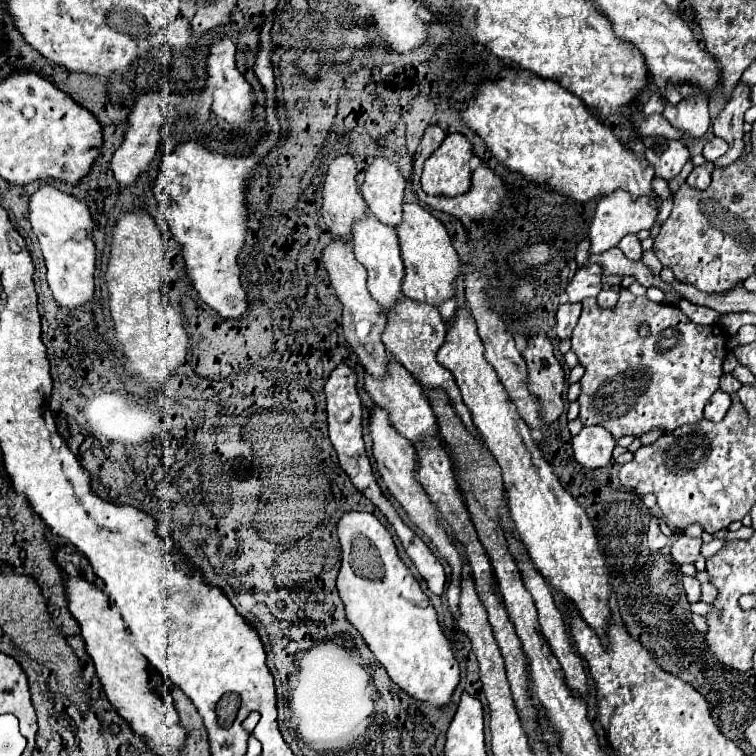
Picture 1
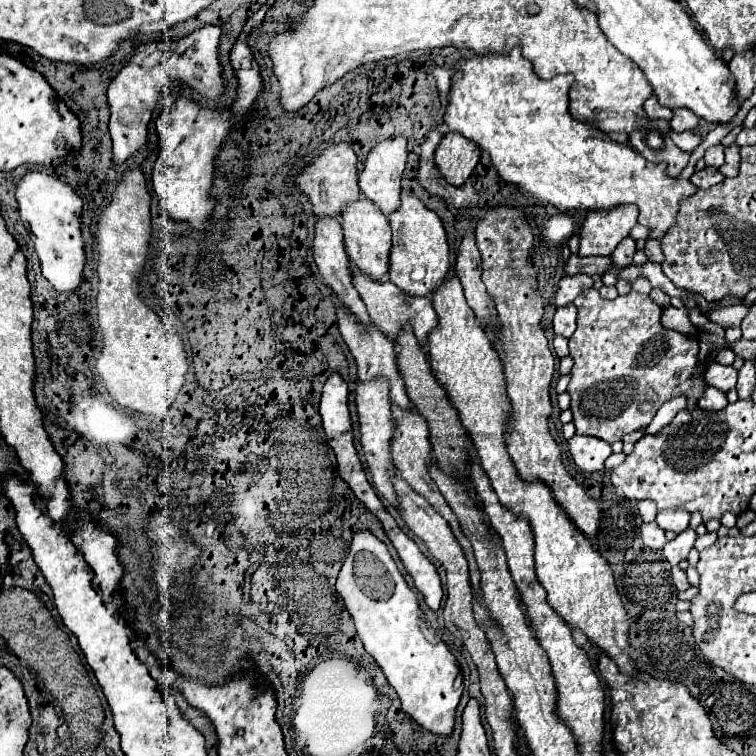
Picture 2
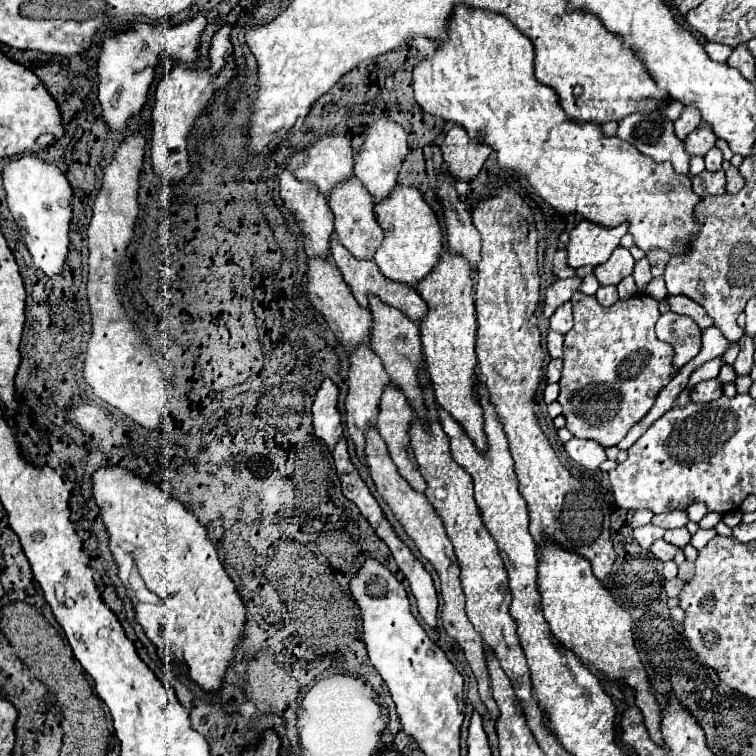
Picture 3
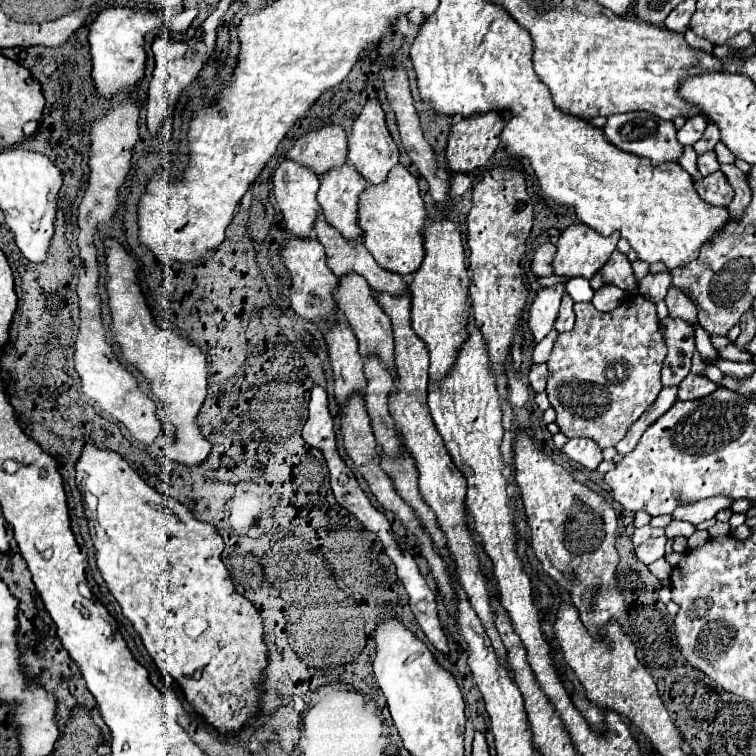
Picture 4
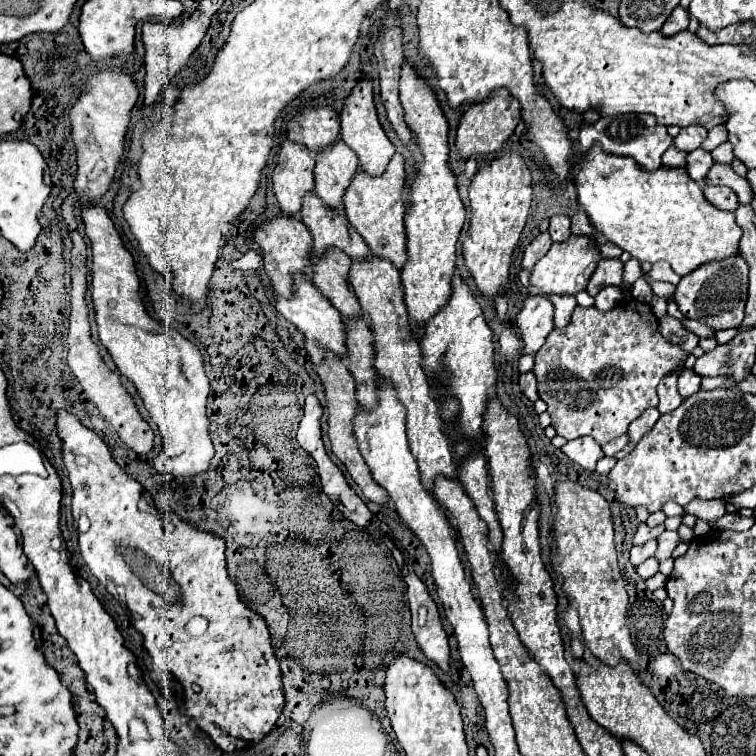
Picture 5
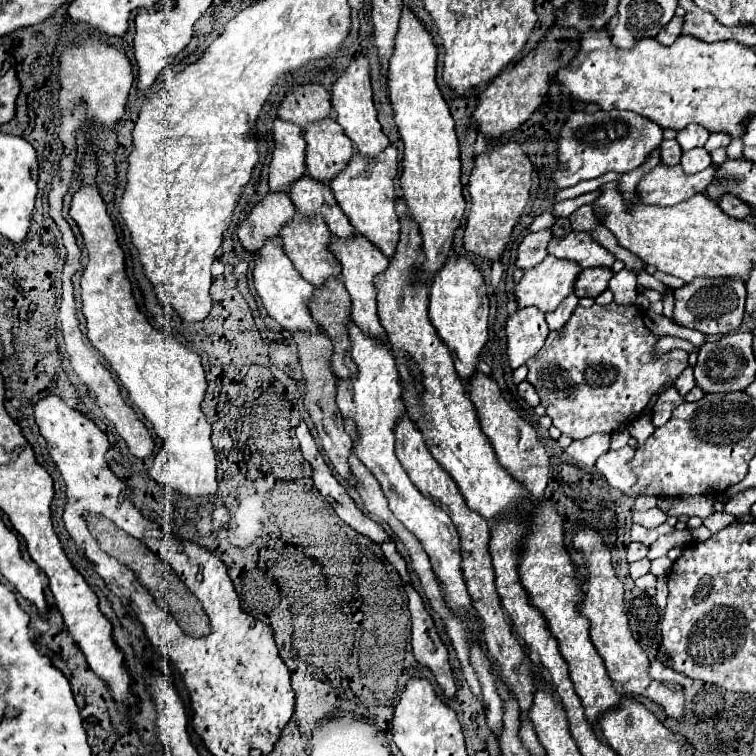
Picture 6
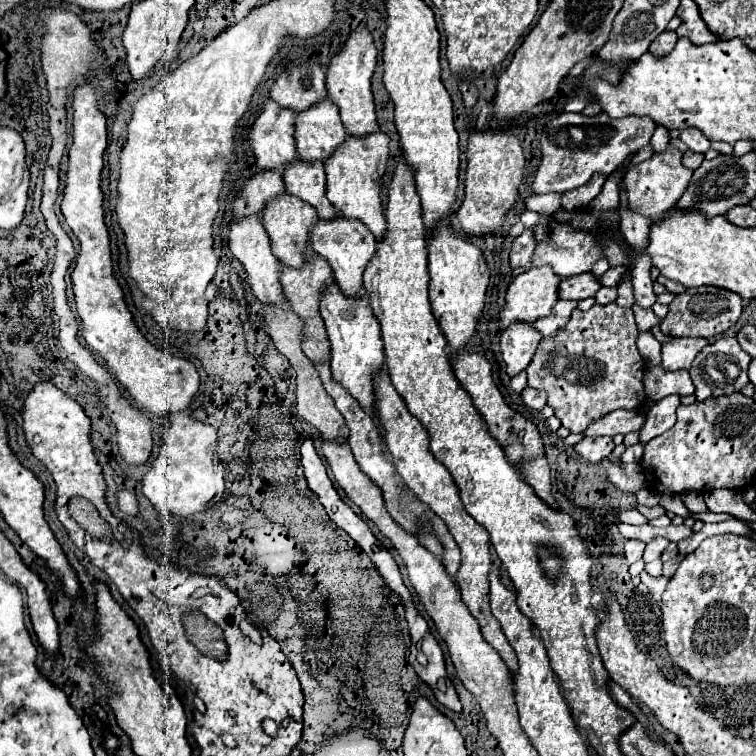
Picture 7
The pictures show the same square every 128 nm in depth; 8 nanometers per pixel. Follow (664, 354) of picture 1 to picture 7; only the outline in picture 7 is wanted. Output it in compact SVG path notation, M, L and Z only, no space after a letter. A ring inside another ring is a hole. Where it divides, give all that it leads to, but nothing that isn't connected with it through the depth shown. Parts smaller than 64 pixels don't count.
M594 304L588 312L574 310L568 324L556 332L556 336L542 338L538 344L536 356L532 358L530 366L526 368L528 374L528 386L536 390L544 390L548 394L548 406L554 410L554 416L562 422L564 428L568 428L574 434L584 434L588 424L594 420L600 420L602 416L624 408L624 410L638 410L646 402L646 390L644 390L644 360L640 358L640 352L636 348L638 328L634 322L634 312L630 308L620 308L618 304Z

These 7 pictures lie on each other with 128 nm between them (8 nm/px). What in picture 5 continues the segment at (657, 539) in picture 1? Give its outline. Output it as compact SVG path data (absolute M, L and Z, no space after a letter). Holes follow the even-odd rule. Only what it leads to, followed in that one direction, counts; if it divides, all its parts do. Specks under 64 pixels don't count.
M638 524L638 530L634 534L634 544L644 544L644 542L648 542L652 538L658 538L662 532L664 532L664 524L660 524L656 528L650 528L646 524Z

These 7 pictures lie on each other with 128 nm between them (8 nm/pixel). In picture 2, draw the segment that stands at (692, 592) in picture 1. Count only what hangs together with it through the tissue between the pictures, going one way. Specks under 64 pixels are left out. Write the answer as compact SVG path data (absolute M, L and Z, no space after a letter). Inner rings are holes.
M678 566L672 568L672 578L674 578L674 584L676 584L676 588L678 588L680 592L684 592L684 590L690 588L690 582L688 582L688 578L686 578L686 572L680 570Z

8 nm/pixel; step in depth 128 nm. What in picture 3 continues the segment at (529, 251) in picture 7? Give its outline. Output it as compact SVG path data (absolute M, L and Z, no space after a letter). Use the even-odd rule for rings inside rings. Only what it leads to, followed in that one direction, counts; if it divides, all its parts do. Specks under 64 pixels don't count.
M558 250L554 256L554 274L558 278L570 278L576 274L576 270L570 266L568 268L568 252L566 250Z

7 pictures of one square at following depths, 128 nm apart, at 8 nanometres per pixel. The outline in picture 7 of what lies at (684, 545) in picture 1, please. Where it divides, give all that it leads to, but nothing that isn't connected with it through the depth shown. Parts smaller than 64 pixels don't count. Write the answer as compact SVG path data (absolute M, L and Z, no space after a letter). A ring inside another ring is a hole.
M628 540L626 546L624 546L624 554L626 554L628 564L634 564L636 560L640 560L642 554L644 554L644 548L646 548L644 542L640 542L640 540Z

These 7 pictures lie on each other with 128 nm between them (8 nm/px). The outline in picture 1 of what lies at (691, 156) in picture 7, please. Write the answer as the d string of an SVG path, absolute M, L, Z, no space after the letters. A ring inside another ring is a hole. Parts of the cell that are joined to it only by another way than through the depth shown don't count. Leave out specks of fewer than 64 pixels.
M712 138L704 146L704 152L706 152L706 160L708 162L716 162L722 154L726 154L726 150L728 150L728 142L726 140L720 140L720 138Z

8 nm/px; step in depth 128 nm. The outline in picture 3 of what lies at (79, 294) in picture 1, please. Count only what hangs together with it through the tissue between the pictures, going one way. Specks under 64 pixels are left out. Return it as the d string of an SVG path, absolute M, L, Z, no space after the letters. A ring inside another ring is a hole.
M22 156L4 168L4 190L8 208L20 226L34 264L50 278L60 276L68 264L72 222L72 188L68 178L38 156Z

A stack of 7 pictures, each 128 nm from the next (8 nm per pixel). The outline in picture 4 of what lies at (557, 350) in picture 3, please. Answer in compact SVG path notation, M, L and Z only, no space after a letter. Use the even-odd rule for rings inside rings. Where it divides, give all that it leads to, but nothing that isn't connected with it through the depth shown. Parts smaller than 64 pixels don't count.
M552 330L544 340L540 340L540 342L536 344L534 354L532 354L532 362L534 362L534 364L536 364L536 362L546 362L546 360L550 358L552 348L554 348L554 344L556 344L556 338L558 338L558 332Z

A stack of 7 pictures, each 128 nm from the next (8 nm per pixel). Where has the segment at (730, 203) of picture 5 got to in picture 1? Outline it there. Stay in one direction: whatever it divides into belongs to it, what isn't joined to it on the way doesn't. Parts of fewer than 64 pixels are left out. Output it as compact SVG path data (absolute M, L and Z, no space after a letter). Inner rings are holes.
M704 162L702 166L696 166L690 176L686 178L686 184L696 188L696 190L706 190L710 186L710 174L712 174L714 164L712 162Z

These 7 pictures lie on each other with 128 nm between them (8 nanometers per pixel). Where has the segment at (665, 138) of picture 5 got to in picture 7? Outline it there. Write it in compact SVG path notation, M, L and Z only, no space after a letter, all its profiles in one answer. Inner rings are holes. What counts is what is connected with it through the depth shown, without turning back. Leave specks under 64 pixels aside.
M564 112L554 118L540 140L542 162L534 176L532 190L536 194L548 192L568 192L592 180L594 174L608 176L618 166L622 166L630 154L646 148L656 130L656 122L648 116L624 116L610 118L600 112L596 116L584 116L576 112Z

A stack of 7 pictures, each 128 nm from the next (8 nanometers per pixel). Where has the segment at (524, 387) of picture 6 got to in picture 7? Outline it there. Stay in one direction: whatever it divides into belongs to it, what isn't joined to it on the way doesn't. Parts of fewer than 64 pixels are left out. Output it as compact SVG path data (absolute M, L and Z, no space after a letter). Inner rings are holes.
M526 386L520 396L522 396L522 400L524 400L524 404L526 404L528 408L542 410L542 408L546 406L546 396L544 396L544 392L534 390L534 388L530 388L530 386Z

